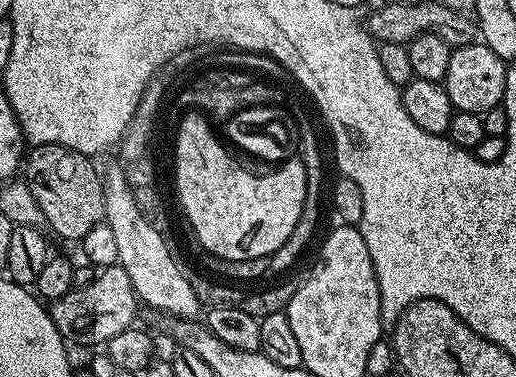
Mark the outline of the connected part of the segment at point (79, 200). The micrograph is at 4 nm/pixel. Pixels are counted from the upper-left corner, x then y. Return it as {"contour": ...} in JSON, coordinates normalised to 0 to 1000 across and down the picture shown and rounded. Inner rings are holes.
{"contour":[[[78,379],[56,393],[47,422],[47,483],[62,512],[70,544],[89,578],[87,599],[99,602],[120,634],[159,637],[188,592],[202,581],[202,485],[194,454],[182,446],[184,424],[157,411],[124,385]]]}

